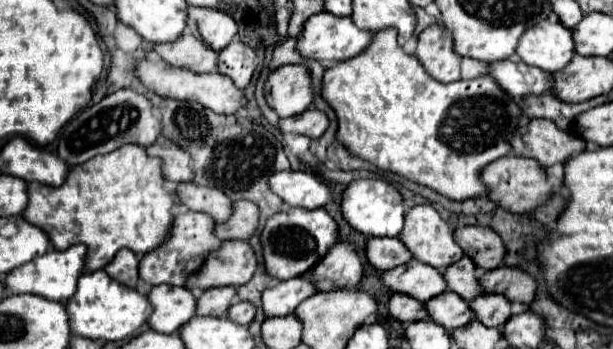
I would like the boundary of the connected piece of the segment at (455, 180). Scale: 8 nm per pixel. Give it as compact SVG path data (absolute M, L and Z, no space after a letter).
M393 28L373 32L373 42L365 54L357 54L357 58L343 60L325 70L321 96L337 114L337 142L355 158L427 186L449 200L467 200L485 192L479 172L489 162L511 152L509 138L517 128L517 116L521 112L519 100L503 92L491 76L459 80L453 84L433 80L415 56L401 50Z

